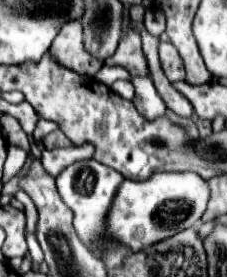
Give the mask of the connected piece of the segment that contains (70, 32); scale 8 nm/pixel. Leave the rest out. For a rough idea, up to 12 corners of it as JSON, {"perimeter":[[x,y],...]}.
{"perimeter":[[79,20],[67,22],[51,44],[59,64],[95,76],[101,60],[83,46]]}

